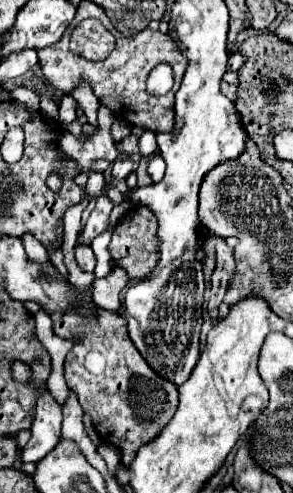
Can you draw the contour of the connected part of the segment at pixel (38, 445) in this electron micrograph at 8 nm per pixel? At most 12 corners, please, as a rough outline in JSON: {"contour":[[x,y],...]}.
{"contour":[[39,392],[23,462],[39,462],[61,440],[61,406]]}

